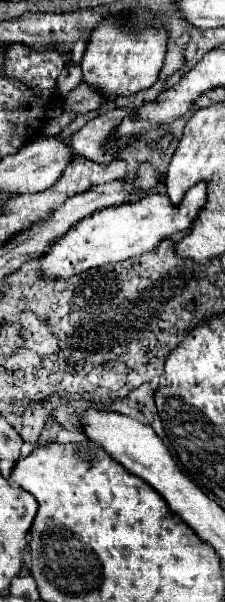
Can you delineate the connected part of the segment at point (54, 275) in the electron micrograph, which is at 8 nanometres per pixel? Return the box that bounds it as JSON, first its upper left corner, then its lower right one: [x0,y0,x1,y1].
[39,182,207,280]

